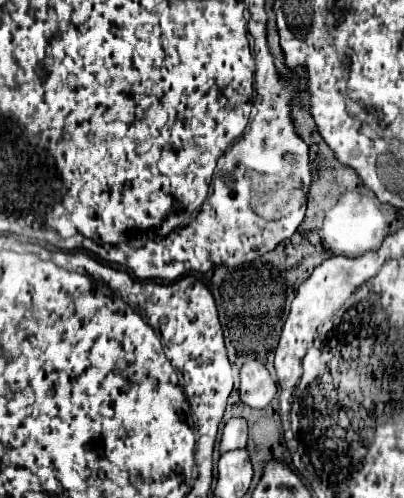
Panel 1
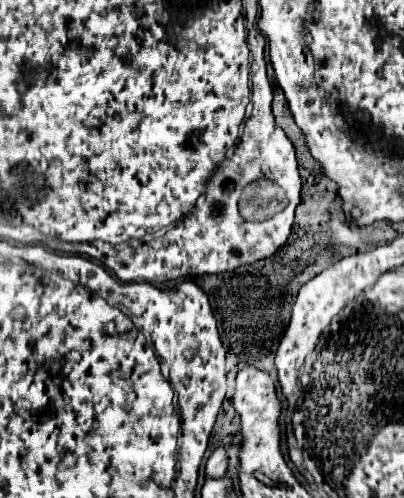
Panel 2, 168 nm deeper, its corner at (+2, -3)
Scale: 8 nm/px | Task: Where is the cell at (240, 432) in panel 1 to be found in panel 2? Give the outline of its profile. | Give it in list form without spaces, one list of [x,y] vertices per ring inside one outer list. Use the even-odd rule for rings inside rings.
[[[218,448],[212,452],[212,456],[206,462],[204,474],[206,478],[220,478],[226,474],[226,464],[228,464],[228,456],[224,452],[224,448]]]

